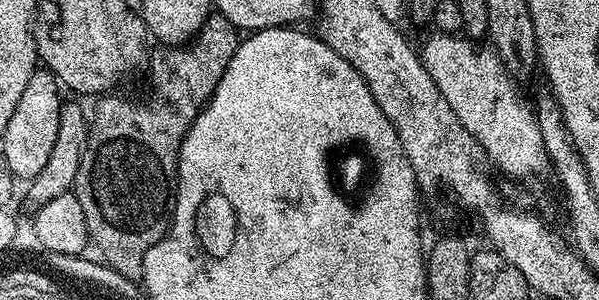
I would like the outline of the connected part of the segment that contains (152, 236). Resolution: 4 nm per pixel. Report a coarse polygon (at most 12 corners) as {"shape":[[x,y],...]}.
{"shape":[[211,16],[97,98],[72,191],[93,248],[141,278],[182,141],[239,44]]}

